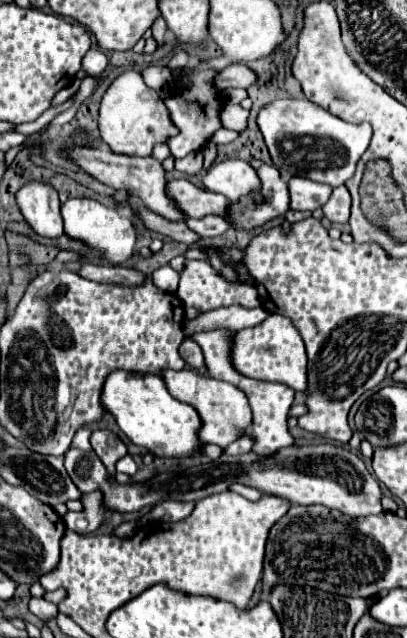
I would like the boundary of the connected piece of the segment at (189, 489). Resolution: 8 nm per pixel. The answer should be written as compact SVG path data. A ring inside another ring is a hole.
M292 445L288 449L280 449L278 453L274 453L270 457L258 457L254 451L250 451L246 455L238 455L238 457L222 455L216 461L208 461L204 465L190 467L186 471L160 473L154 479L140 483L140 485L108 483L108 479L106 479L108 473L104 469L104 463L96 457L94 451L90 451L86 455L80 449L68 449L68 453L64 455L64 467L66 467L68 475L72 477L74 485L82 493L100 489L100 491L104 491L108 509L126 511L126 513L140 511L146 505L154 505L154 503L160 503L166 499L200 501L212 493L226 491L228 485L234 481L256 487L260 493L290 499L292 503L324 505L330 509L338 509L340 513L344 513L348 517L378 515L384 511L380 505L382 491L380 491L376 477L370 475L364 461L356 453L352 453L344 447L336 447L336 445L306 445L306 447Z

